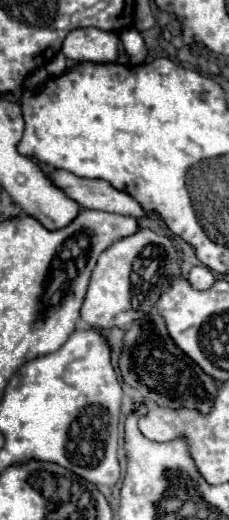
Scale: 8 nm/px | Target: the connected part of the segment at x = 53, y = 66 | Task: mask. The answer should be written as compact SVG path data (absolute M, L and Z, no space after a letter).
M58 53L50 63L48 63L48 73L52 77L60 77L60 73L66 73L68 71L68 61L64 57L64 53Z

